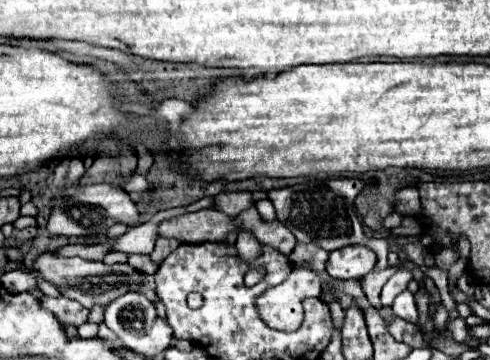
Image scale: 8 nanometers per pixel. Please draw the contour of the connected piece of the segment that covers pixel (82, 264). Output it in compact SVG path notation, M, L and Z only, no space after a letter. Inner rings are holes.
M48 252L48 264L34 264L32 270L36 270L46 282L54 284L62 296L80 302L84 308L92 308L94 304L108 306L112 300L116 300L120 294L128 290L140 290L146 276L134 270L130 264L114 264L108 266L104 262L92 262L84 258L64 258Z

